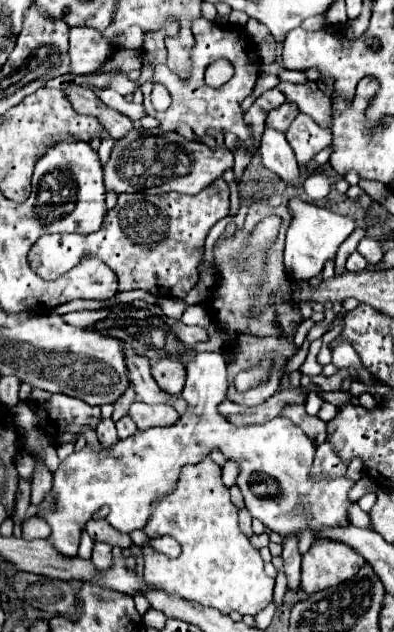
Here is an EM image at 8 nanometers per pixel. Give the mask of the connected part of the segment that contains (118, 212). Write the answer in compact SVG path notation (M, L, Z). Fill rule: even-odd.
M219 177L207 189L197 195L179 195L179 193L163 193L163 195L145 195L145 193L121 193L117 205L109 209L105 215L103 227L89 235L43 235L29 251L29 265L31 269L43 279L57 279L65 275L71 267L75 267L83 257L99 257L109 269L115 271L119 279L119 291L131 289L145 289L157 293L161 297L183 299L191 287L197 283L199 271L199 251L205 243L209 229L229 215L229 187Z

